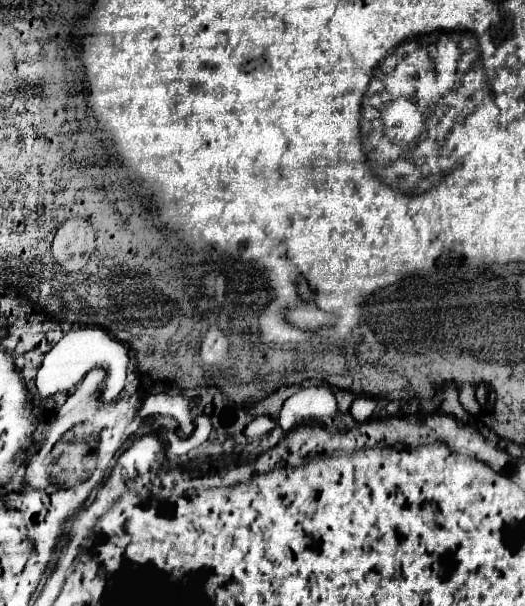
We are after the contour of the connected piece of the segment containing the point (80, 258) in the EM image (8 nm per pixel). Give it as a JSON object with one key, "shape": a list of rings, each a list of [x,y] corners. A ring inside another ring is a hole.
{"shape":[[[85,219],[65,221],[55,235],[51,257],[65,271],[79,271],[95,249],[95,231]]]}

